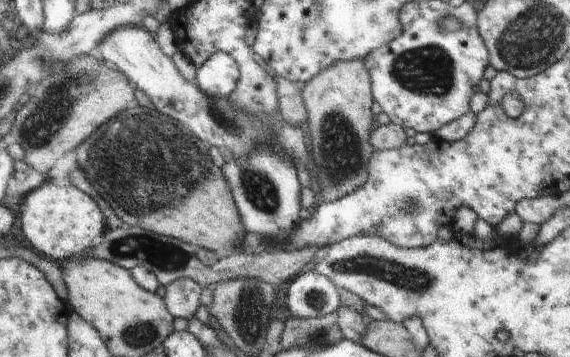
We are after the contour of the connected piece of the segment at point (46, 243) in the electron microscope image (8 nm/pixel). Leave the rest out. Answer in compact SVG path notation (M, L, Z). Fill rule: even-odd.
M48 179L27 196L24 212L20 212L22 232L34 250L55 262L67 261L82 254L96 236L104 232L104 214L88 194L76 186L59 186Z

